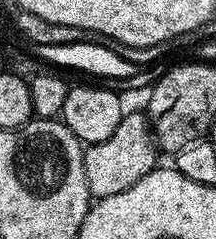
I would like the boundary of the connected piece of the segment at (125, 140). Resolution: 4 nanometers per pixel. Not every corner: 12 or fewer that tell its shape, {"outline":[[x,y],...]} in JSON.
{"outline":[[124,112],[84,148],[92,198],[121,195],[155,172],[146,112]]}

